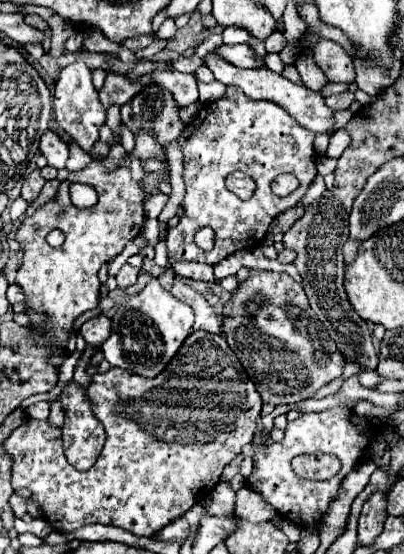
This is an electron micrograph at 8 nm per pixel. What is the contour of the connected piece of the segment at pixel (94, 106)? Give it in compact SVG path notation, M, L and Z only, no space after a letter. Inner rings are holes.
M75 61L61 69L61 75L55 83L55 95L53 95L53 111L55 119L61 125L61 129L83 149L91 151L95 141L99 139L99 129L105 123L105 107L99 101L99 95L91 83L91 71L85 63Z

